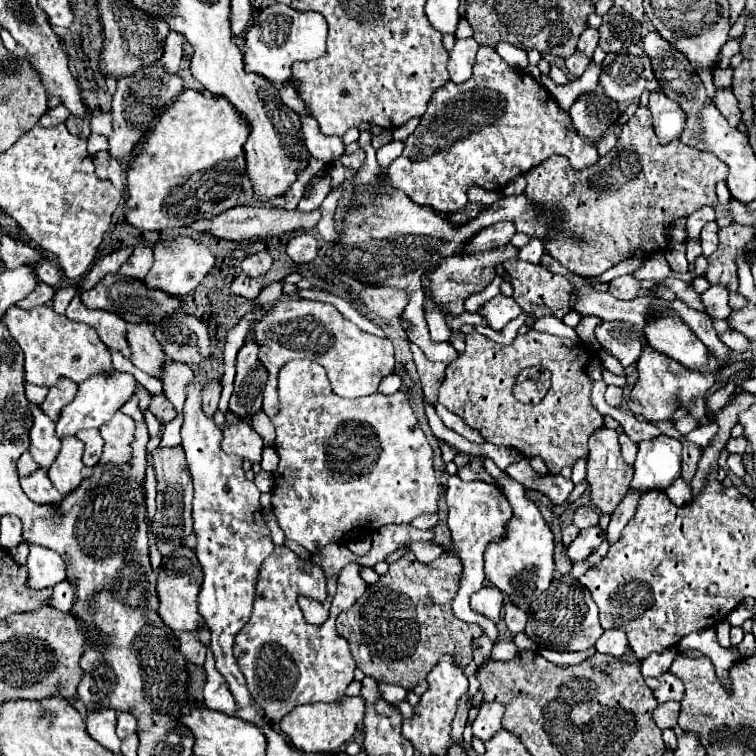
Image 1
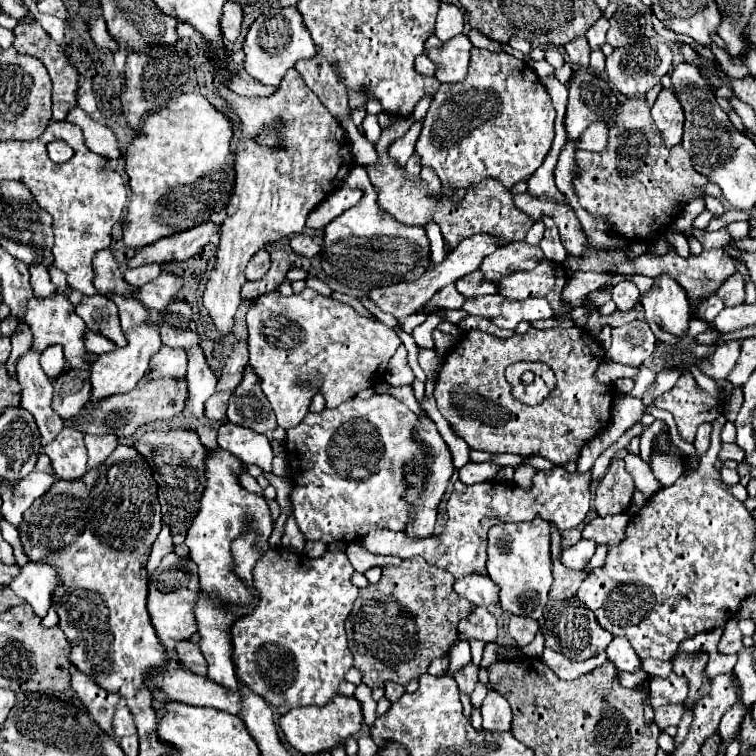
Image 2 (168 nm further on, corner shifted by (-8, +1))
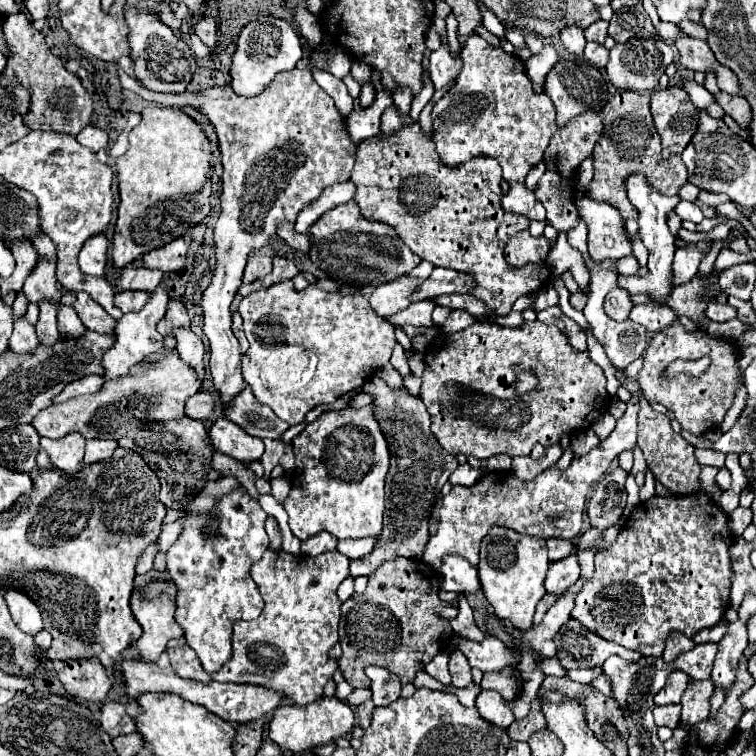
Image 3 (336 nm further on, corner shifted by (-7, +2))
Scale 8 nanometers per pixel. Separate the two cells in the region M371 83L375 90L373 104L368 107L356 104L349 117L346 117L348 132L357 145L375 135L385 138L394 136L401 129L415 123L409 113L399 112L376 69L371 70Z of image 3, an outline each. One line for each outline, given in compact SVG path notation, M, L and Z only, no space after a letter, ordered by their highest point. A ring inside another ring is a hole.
M376 69L371 70L371 83L375 90L373 104L368 107L356 104L349 117L346 117L348 132L357 145L367 138L378 135L381 114L386 108L394 104L393 97L382 85L381 74Z
M396 104L389 106L384 110L383 114L381 114L378 135L385 138L391 137L406 126L413 125L415 120L409 115L409 113L399 112Z

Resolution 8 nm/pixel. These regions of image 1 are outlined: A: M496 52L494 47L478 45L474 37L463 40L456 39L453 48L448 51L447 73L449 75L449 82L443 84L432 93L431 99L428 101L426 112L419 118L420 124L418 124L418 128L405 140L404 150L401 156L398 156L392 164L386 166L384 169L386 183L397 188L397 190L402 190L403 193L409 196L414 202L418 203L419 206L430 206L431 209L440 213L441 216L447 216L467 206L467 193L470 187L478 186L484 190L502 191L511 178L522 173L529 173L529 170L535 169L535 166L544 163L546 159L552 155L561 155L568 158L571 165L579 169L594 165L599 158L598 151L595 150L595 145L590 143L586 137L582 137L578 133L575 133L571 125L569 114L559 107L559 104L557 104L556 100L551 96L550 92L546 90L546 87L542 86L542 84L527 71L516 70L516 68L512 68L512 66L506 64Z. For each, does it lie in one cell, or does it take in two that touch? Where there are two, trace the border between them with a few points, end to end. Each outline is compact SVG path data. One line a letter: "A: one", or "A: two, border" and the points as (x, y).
A: two, border (479, 45), (474, 55), (470, 76), (460, 83), (449, 82)

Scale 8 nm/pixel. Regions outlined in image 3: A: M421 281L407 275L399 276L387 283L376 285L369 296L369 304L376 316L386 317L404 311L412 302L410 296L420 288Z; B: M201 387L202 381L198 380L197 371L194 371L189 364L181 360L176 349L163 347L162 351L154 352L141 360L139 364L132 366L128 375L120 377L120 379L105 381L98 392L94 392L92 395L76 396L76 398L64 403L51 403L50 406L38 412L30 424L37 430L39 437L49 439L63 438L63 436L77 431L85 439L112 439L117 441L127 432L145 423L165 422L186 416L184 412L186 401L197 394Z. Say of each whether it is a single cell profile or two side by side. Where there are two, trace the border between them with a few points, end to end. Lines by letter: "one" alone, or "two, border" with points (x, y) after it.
A: one
B: one

